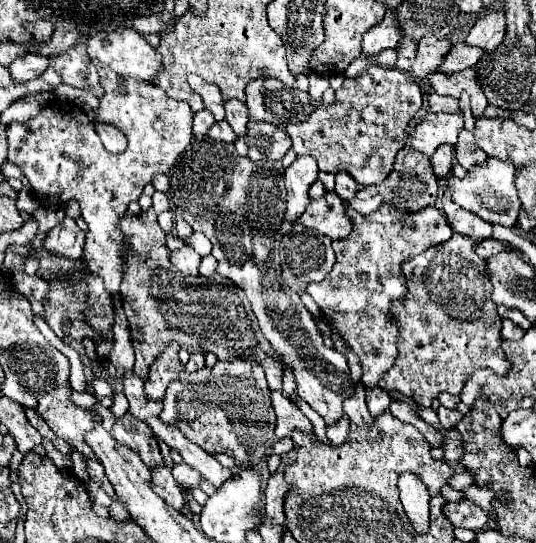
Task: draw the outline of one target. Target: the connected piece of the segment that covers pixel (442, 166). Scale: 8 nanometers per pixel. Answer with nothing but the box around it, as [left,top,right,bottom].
[431,146,455,178]

